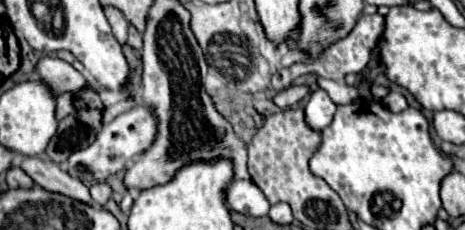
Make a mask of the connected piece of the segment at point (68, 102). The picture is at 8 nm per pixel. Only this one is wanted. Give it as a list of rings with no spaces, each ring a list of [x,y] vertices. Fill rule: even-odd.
[[[64,92],[64,94],[58,96],[56,116],[58,116],[60,120],[62,120],[64,116],[68,116],[70,112],[74,112],[74,100],[76,100],[76,96],[74,96],[74,94],[68,94],[68,92]]]

